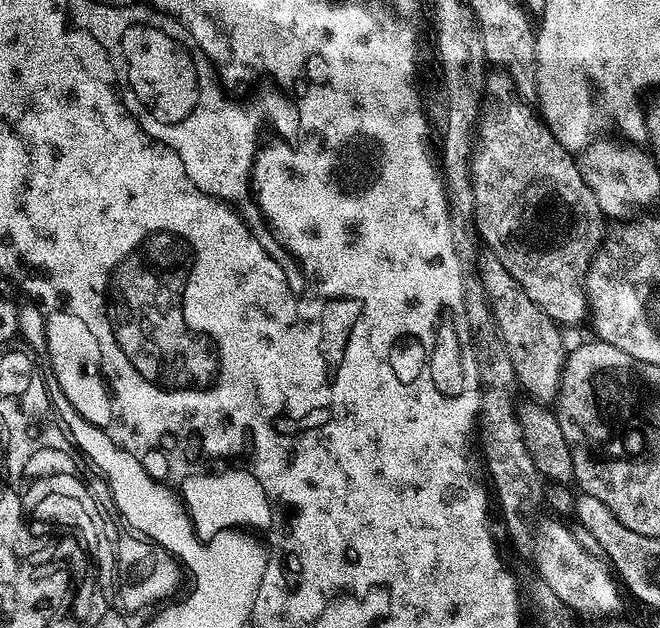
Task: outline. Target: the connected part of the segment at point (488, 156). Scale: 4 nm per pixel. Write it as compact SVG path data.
M516 102L516 112L512 116L514 120L506 120L502 126L492 124L492 128L506 132L506 138L500 140L500 146L490 142L482 154L473 151L471 174L474 202L471 207L476 211L476 228L488 247L485 249L496 256L506 270L510 270L528 297L557 324L580 324L584 315L587 317L590 312L585 276L592 257L604 242L606 217L598 206L598 198L594 198L590 186L586 186L573 153L567 152L556 141L551 130L533 116L527 107L518 110Z

